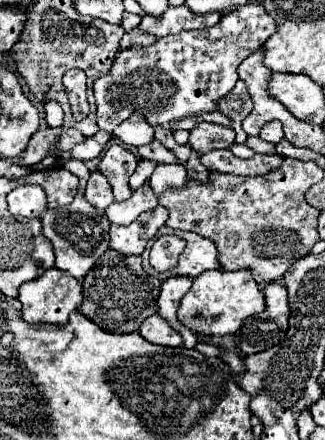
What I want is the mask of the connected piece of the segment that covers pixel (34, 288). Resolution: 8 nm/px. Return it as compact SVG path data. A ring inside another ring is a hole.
M49 269L47 273L43 273L41 277L37 277L35 281L27 281L19 287L19 297L23 303L23 319L27 323L55 323L55 325L63 325L67 323L67 317L71 311L75 311L81 305L81 283L71 277L67 271L61 269Z

